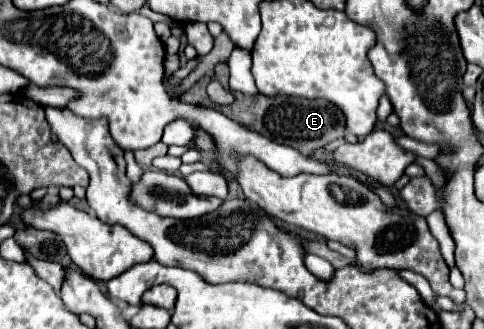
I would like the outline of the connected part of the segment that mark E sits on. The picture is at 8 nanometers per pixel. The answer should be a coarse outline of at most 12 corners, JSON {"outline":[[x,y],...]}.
{"outline":[[237,94],[227,116],[311,156],[347,136],[327,100]]}

